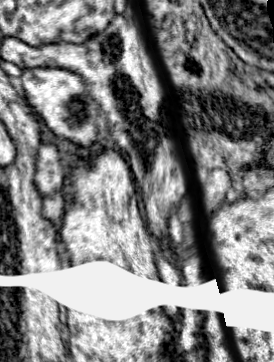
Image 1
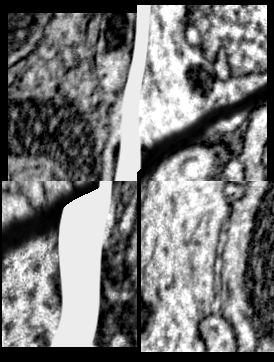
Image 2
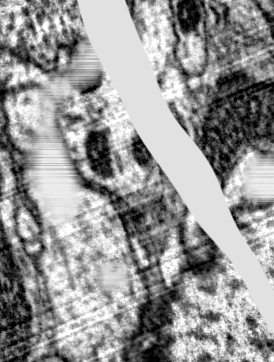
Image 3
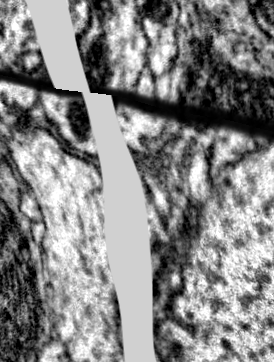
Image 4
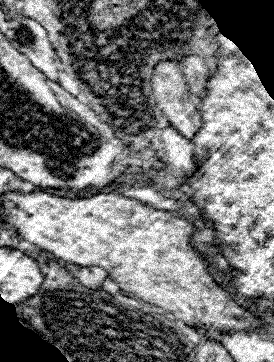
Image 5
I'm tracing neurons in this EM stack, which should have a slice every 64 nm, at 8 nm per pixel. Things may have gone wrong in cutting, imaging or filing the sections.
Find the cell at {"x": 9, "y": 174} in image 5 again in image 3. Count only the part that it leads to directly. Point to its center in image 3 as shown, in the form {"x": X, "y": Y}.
{"x": 32, "y": 116}

